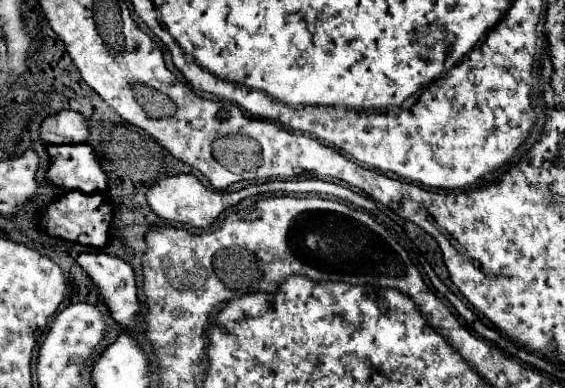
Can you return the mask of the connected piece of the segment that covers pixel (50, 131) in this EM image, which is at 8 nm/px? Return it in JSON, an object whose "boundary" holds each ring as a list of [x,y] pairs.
{"boundary":[[[60,110],[60,114],[44,118],[40,138],[48,144],[82,144],[88,138],[88,126],[78,112]]]}

